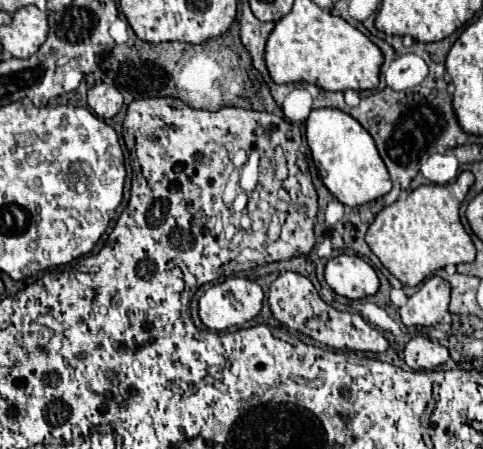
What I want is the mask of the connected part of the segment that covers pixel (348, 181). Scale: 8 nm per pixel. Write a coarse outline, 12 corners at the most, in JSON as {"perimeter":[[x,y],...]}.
{"perimeter":[[337,108],[305,138],[321,182],[345,206],[391,190],[371,134]]}

